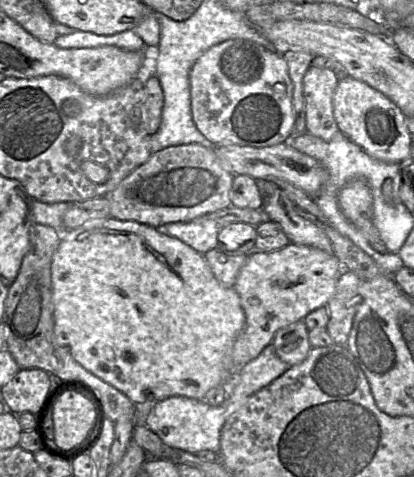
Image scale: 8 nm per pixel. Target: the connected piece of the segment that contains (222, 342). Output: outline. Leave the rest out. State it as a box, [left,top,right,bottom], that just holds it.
[51,217,245,406]

